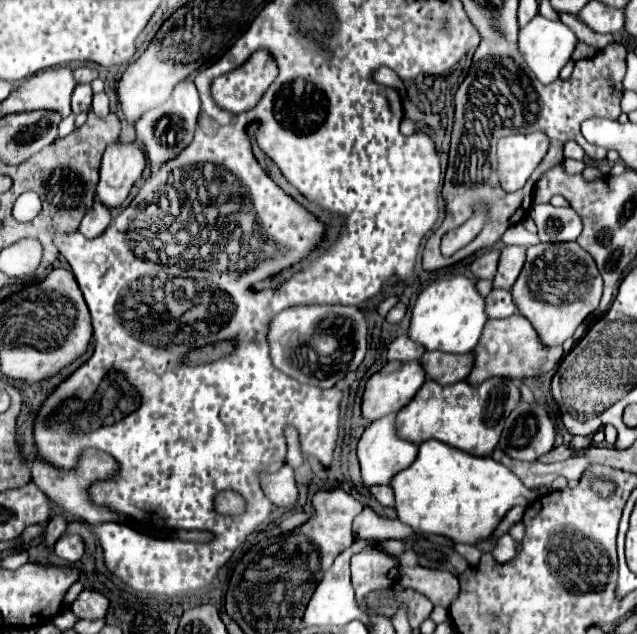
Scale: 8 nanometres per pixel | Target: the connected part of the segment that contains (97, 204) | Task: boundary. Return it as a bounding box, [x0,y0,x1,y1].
[78,198,112,238]

